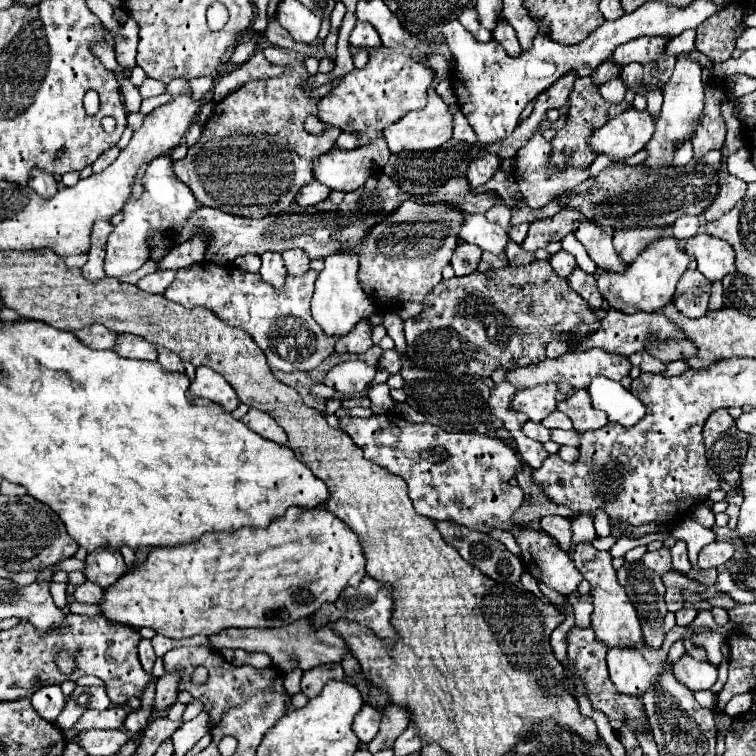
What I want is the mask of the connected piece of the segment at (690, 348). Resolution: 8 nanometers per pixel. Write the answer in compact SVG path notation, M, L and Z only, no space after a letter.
M687 340L687 342L659 342L659 346L651 346L651 352L655 358L659 358L661 362L669 364L675 360L685 360L691 356L697 356L697 346Z

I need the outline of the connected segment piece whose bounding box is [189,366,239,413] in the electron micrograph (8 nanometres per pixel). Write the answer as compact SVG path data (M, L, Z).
M197 368L197 378L191 382L189 392L197 398L205 398L223 406L224 410L231 413L239 405L237 392L231 384L225 382L221 374L217 374L211 368Z

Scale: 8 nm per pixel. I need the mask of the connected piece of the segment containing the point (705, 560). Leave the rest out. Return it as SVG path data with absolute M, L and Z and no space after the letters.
M713 542L709 546L705 546L699 552L699 568L707 570L707 568L719 568L723 566L735 552L735 546L729 542Z

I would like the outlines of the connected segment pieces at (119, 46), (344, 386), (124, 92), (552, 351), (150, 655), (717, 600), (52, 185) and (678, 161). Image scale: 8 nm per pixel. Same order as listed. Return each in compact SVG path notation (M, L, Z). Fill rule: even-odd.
M129 16L127 22L121 26L121 34L119 40L115 42L115 56L117 62L121 66L133 68L135 66L135 54L137 54L137 38L139 38L139 30L137 30L137 22Z
M351 360L351 362L343 362L343 364L333 366L327 372L323 384L331 386L343 394L359 394L375 378L375 372L377 372L375 366L369 366L361 360Z
M121 78L119 80L119 92L123 96L123 104L125 104L125 110L127 112L139 112L139 106L141 106L141 94L139 90L129 82L129 78Z
M551 340L551 342L547 344L547 358L559 358L559 356L563 356L567 350L569 350L569 346L567 346L565 342L561 342L561 340Z
M141 640L139 642L139 660L141 660L141 666L147 674L151 674L151 668L153 668L153 662L155 662L155 652L153 652L153 646L149 640Z
M719 593L718 595L709 599L709 603L713 606L718 606L724 609L733 608L737 602L726 593Z
M31 170L31 178L29 178L29 184L27 184L31 190L35 190L41 198L49 200L57 194L57 182L51 174L47 172L41 172L41 170Z
M689 142L679 144L679 148L675 152L675 158L673 158L673 166L685 166L691 160L691 154L693 154L693 148L691 148Z

